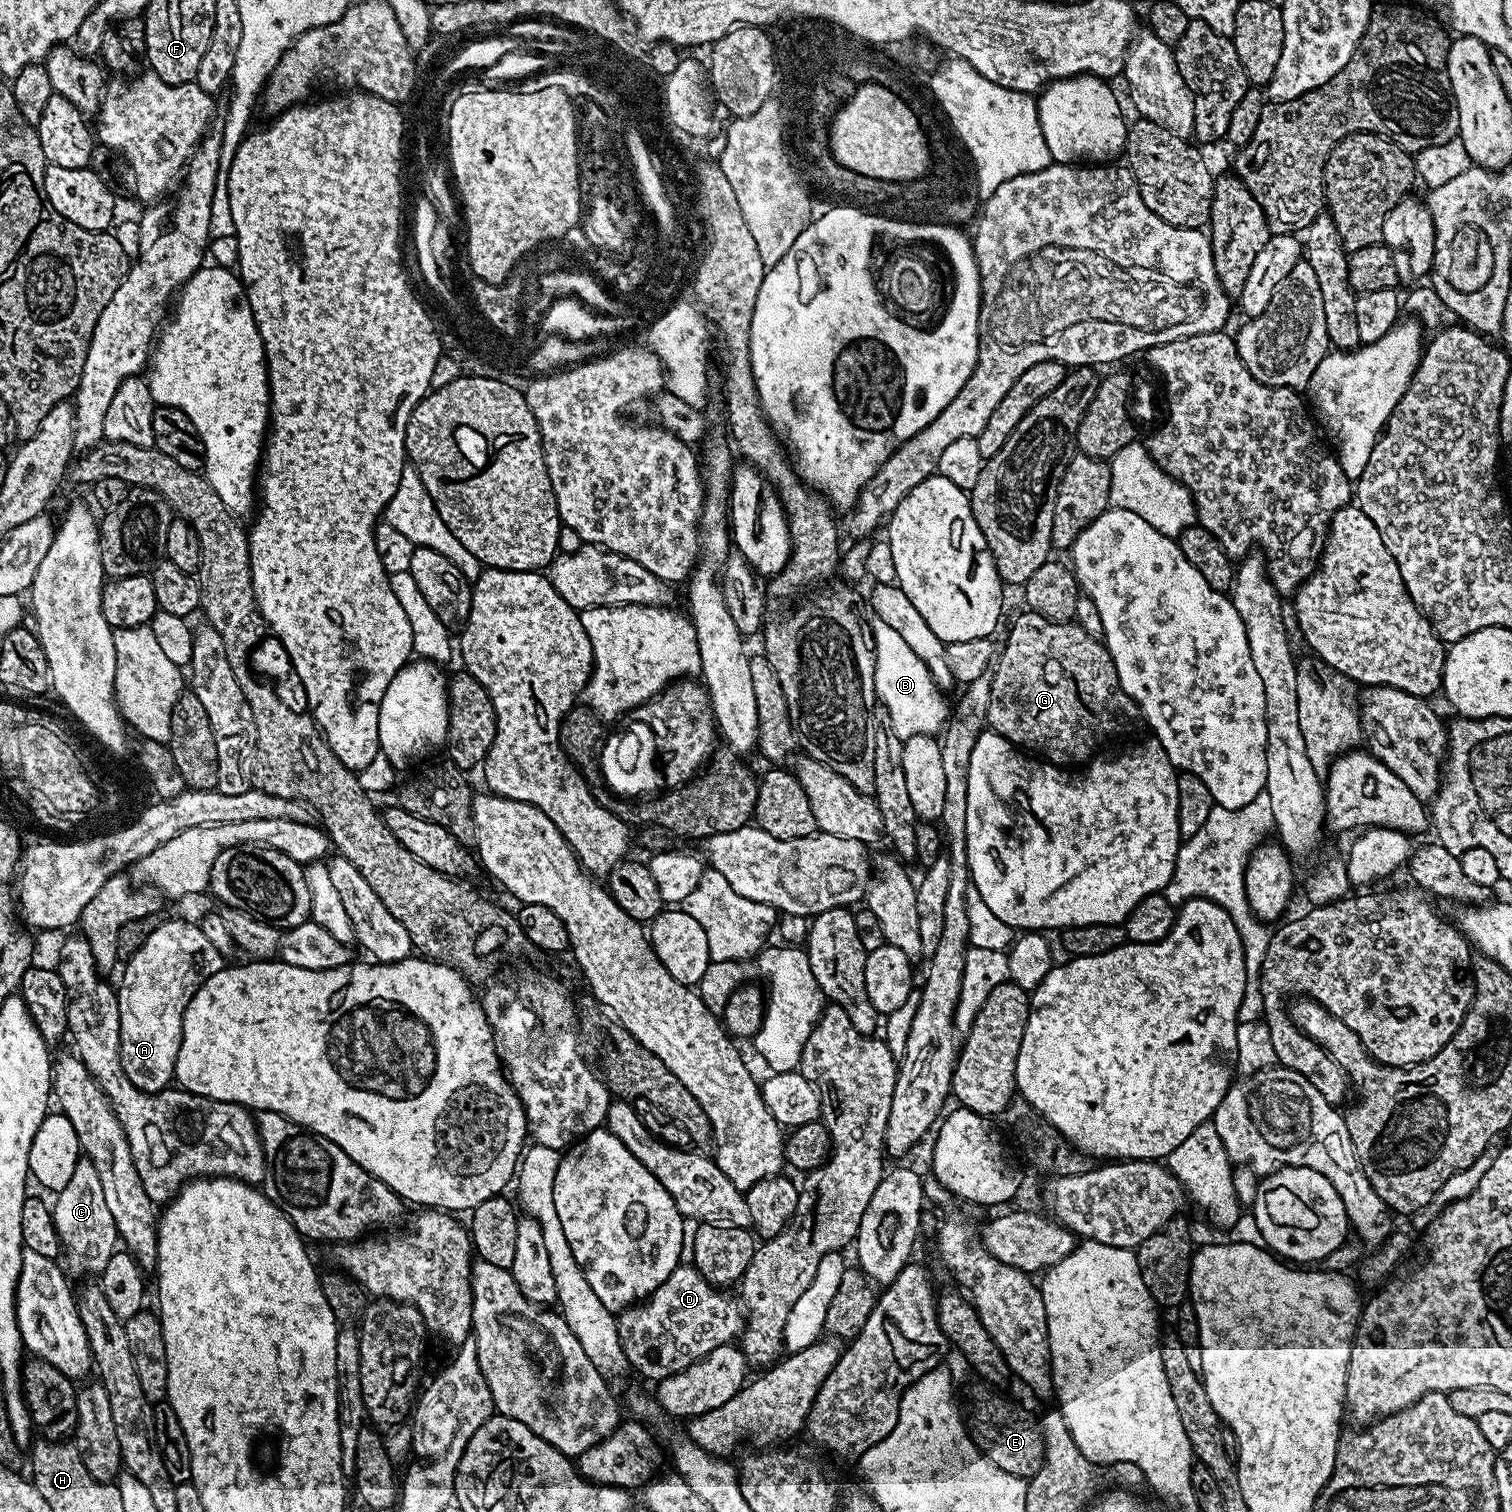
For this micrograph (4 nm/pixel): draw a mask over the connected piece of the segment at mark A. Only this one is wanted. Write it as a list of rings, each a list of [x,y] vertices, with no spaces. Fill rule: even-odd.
[[[165,919],[125,964],[116,988],[122,1070],[143,1092],[160,1092],[176,1075],[186,1006],[210,977],[226,967],[226,958],[214,950],[199,923]]]

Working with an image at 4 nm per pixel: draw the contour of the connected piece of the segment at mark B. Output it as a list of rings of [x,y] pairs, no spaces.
[[[873,619],[870,624],[870,640],[876,654],[874,670],[874,691],[881,700],[883,711],[890,718],[892,733],[899,740],[906,741],[912,736],[930,736],[939,733],[950,719],[950,711],[944,705],[945,693],[936,687],[930,670],[906,646],[902,634],[897,634],[894,626]]]

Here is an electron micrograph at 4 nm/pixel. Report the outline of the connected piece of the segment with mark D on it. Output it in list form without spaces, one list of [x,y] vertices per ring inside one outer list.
[[[681,1264],[647,1300],[619,1313],[616,1329],[629,1365],[651,1382],[659,1382],[686,1370],[718,1346],[733,1343],[743,1333],[746,1316],[741,1301],[728,1292],[707,1281],[693,1265]]]

